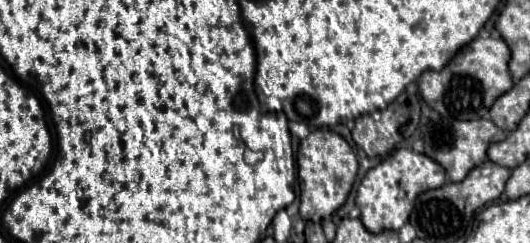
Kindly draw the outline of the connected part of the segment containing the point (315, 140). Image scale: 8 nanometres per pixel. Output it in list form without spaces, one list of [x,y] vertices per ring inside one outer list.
[[[313,130],[307,138],[303,138],[297,150],[297,174],[301,182],[301,218],[313,222],[329,218],[351,192],[357,176],[357,166],[359,164],[351,146],[339,134],[331,130]]]

